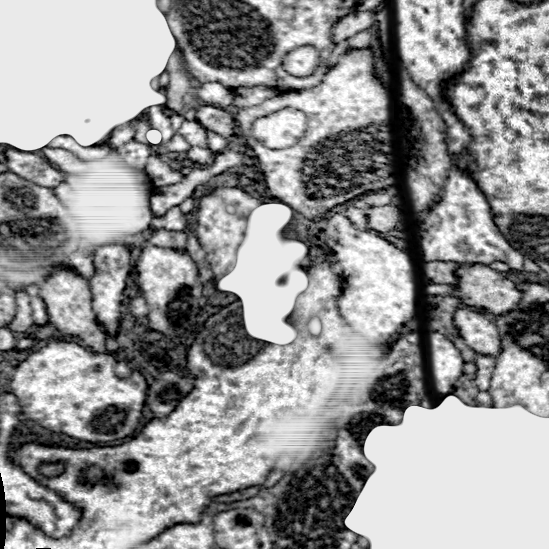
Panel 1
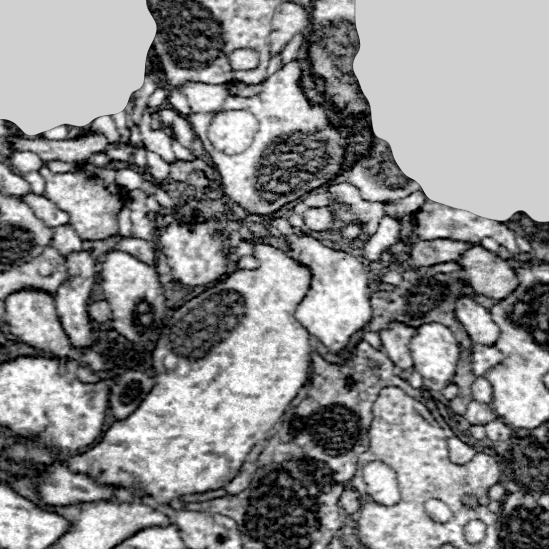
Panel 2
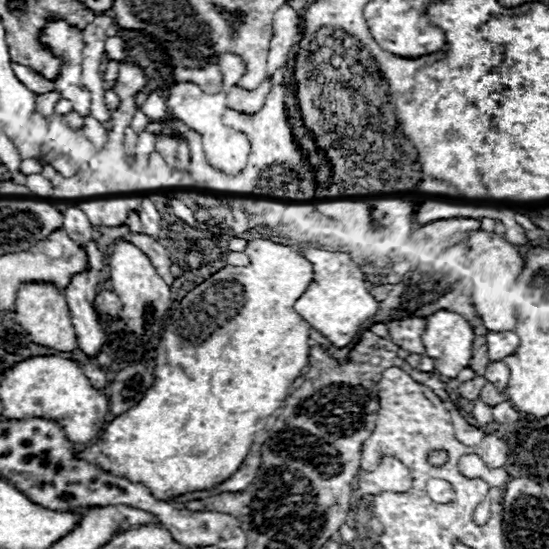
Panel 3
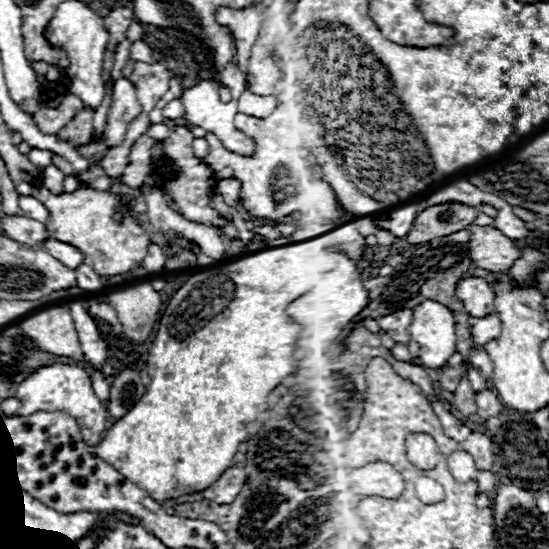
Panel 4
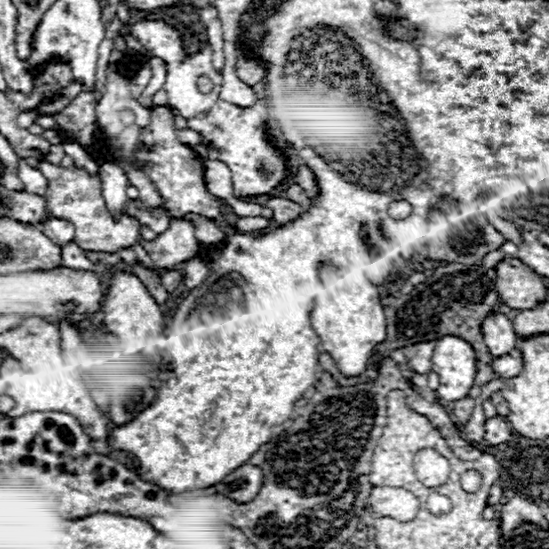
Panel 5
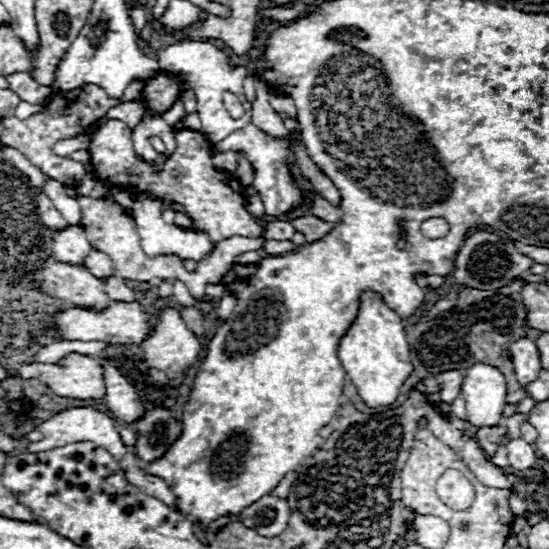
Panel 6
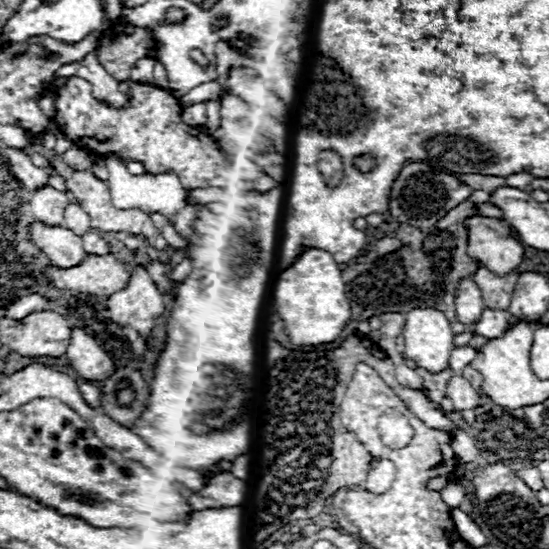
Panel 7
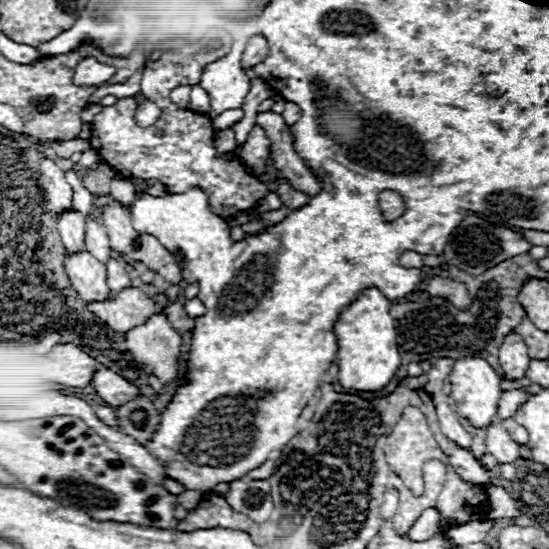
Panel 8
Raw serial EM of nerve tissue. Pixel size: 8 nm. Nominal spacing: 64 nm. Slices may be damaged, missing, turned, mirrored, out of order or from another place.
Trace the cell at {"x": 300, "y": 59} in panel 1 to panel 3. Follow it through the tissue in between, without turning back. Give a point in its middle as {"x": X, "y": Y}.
{"x": 231, "y": 67}

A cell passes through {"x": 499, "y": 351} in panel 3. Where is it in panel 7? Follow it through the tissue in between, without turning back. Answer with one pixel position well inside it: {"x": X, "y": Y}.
{"x": 495, "y": 323}

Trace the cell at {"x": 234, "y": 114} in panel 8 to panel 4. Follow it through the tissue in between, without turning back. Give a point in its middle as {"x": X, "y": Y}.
{"x": 278, "y": 179}

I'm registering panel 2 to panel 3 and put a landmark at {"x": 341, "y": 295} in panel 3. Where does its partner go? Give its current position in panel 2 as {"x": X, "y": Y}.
{"x": 344, "y": 304}

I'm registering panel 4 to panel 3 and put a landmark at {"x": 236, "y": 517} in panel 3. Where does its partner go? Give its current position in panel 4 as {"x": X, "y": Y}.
{"x": 223, "y": 525}

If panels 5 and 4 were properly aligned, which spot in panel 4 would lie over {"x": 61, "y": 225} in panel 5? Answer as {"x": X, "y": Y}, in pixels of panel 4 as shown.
{"x": 74, "y": 253}

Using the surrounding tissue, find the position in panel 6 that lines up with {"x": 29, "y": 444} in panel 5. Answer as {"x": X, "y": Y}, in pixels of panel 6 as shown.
{"x": 55, "y": 478}

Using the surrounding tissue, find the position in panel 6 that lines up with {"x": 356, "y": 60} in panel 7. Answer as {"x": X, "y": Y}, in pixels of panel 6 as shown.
{"x": 438, "y": 136}

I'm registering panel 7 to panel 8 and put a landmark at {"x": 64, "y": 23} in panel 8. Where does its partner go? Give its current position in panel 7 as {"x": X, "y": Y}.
{"x": 15, "y": 7}

